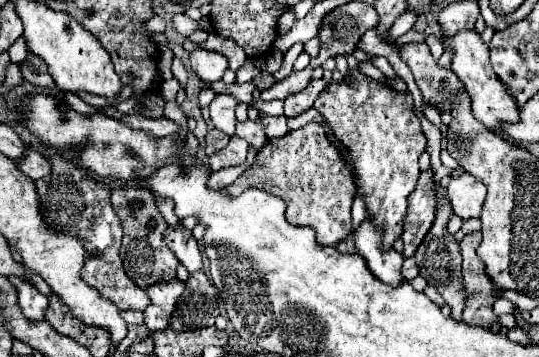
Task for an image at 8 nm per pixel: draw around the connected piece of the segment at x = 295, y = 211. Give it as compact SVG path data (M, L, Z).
M307 124L305 128L287 132L283 138L269 140L257 154L257 160L227 188L229 194L237 196L249 186L259 186L265 192L279 196L287 204L287 220L293 226L311 226L317 232L317 242L321 246L335 246L351 232L351 202L355 196L353 174L347 168L341 152L327 140L321 124Z

